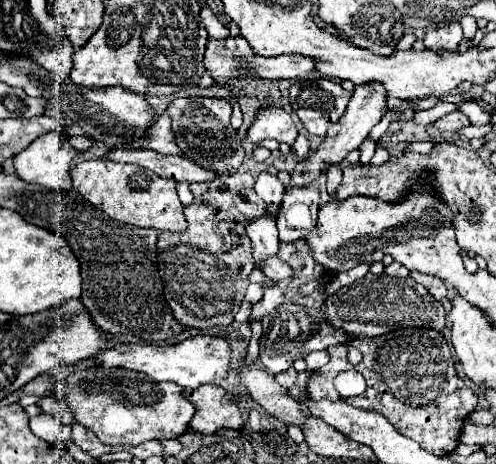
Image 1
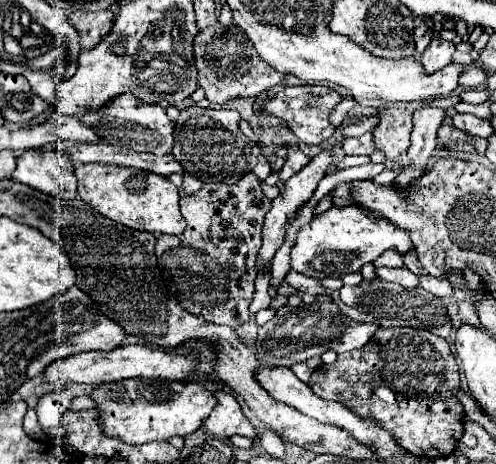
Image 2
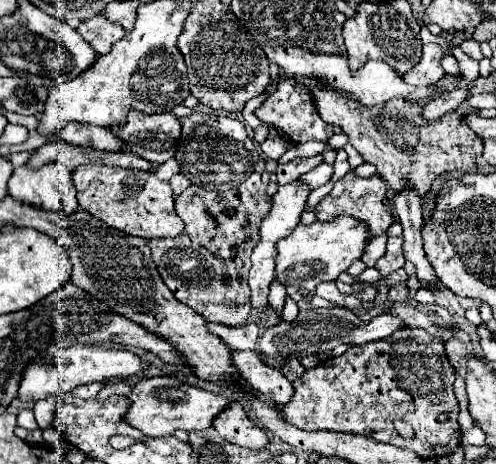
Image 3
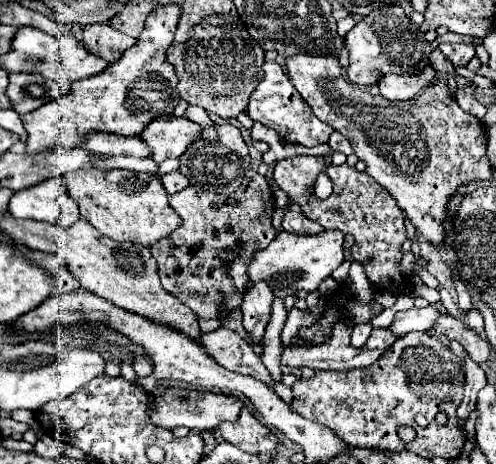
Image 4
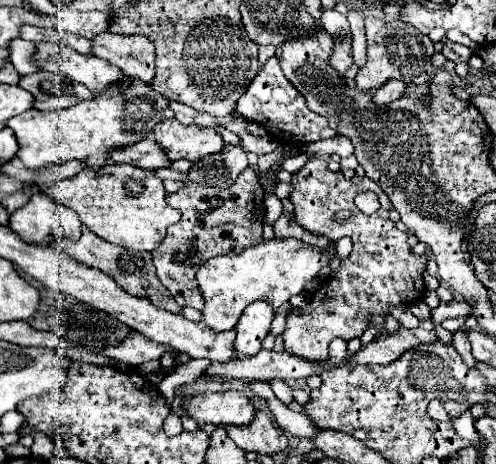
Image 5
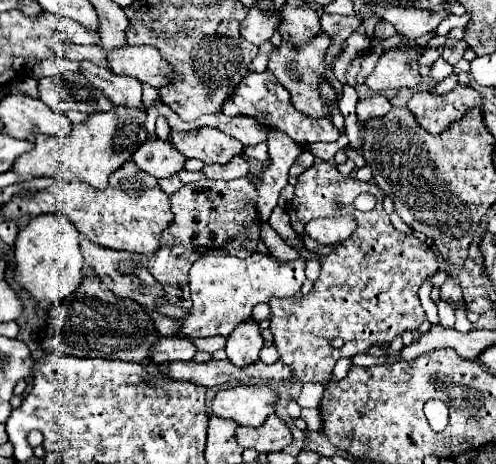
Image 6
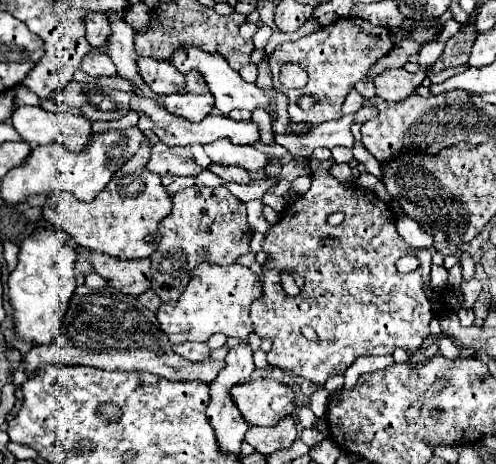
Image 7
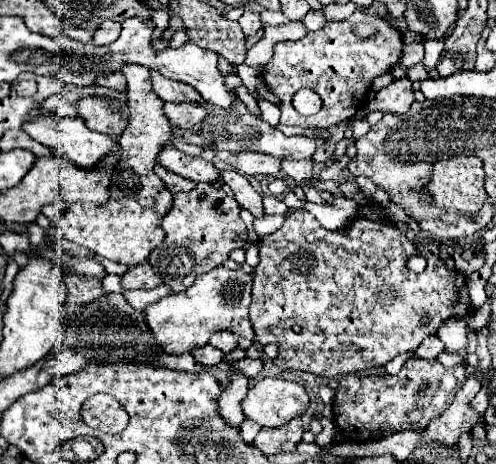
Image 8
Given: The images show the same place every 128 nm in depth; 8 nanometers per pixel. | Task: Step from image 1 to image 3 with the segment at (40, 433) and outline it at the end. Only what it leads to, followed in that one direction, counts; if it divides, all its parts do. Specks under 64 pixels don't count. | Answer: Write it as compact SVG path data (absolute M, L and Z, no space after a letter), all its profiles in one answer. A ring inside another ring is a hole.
M90 384L90 386L80 386L80 388L76 388L76 390L72 390L70 394L72 396L80 396L80 398L94 398L98 392L100 392L100 388L102 388L102 384ZM48 396L48 400L38 400L34 404L34 416L36 416L36 422L40 428L50 428L54 426L56 422L56 412L58 412L58 406L62 404L62 398L58 396Z

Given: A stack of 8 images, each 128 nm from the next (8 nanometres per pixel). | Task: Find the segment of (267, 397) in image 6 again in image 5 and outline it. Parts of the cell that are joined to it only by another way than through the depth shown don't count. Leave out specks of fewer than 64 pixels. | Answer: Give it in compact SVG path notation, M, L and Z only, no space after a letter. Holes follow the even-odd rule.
M242 390L188 396L184 398L182 408L198 424L216 424L216 426L248 424L256 412L254 404L250 402L250 396Z

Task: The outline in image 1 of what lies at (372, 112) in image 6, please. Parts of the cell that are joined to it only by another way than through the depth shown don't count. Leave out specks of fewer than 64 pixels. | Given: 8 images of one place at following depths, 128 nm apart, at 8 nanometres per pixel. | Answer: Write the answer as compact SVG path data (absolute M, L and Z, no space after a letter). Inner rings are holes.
M452 22L442 28L432 28L424 36L426 48L440 52L440 50L456 50L462 40L462 28L458 22Z

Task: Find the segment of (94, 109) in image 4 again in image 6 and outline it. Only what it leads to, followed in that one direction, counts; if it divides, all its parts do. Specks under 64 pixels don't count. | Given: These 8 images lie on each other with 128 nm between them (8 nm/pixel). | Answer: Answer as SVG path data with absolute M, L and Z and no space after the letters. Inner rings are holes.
M114 106L112 112L94 112L88 116L86 122L72 124L72 132L64 138L58 136L44 136L36 134L34 148L20 156L12 170L18 172L24 180L32 180L34 176L50 176L54 180L78 180L86 182L94 188L106 188L108 176L120 168L136 148L146 142L148 132L144 128L146 110L144 108L124 108Z

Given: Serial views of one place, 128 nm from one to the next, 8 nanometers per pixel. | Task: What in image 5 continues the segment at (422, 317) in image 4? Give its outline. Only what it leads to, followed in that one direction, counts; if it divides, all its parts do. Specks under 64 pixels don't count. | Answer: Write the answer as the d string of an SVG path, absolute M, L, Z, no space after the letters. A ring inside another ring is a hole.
M440 302L436 308L430 310L430 322L434 326L440 326L446 318L456 318L456 316L468 316L470 314L470 306L466 302Z

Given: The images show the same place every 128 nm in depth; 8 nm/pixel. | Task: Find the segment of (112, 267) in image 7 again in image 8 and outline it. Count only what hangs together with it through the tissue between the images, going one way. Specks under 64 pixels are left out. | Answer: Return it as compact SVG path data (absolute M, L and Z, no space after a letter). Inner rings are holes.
M148 262L130 266L128 272L122 276L122 288L124 290L130 290L130 288L156 288L160 284L162 284L160 276L152 270L152 266Z

